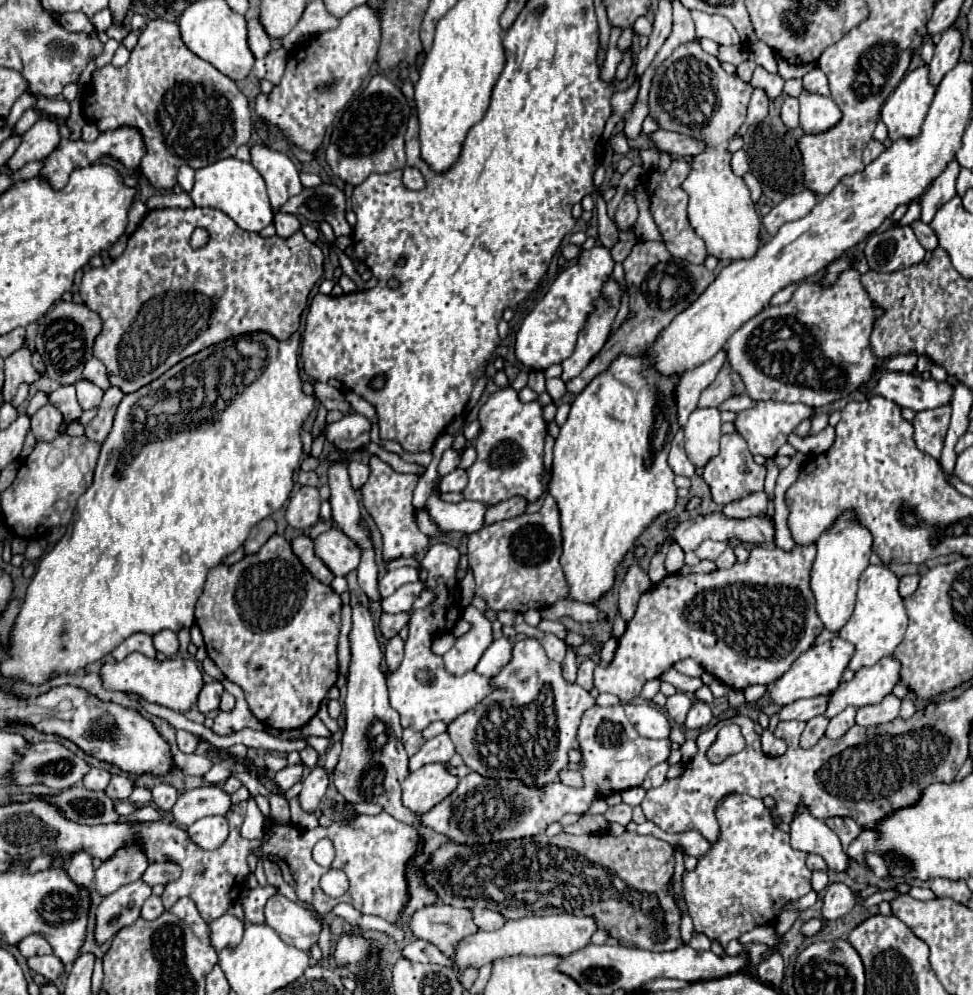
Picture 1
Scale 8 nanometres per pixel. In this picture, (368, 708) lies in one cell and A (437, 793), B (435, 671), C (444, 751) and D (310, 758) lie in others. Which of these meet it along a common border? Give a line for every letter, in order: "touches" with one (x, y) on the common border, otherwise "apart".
A: touches (401, 798)
B: touches (390, 703)
C: touches (407, 765)
D: apart

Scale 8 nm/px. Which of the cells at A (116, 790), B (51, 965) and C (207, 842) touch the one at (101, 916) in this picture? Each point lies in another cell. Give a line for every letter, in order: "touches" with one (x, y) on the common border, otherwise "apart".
A: apart
B: apart
C: apart

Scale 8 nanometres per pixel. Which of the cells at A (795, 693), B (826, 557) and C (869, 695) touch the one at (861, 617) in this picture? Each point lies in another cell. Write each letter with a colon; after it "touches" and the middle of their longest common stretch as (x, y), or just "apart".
A: touches (851, 645)
B: touches (855, 598)
C: touches (874, 663)

